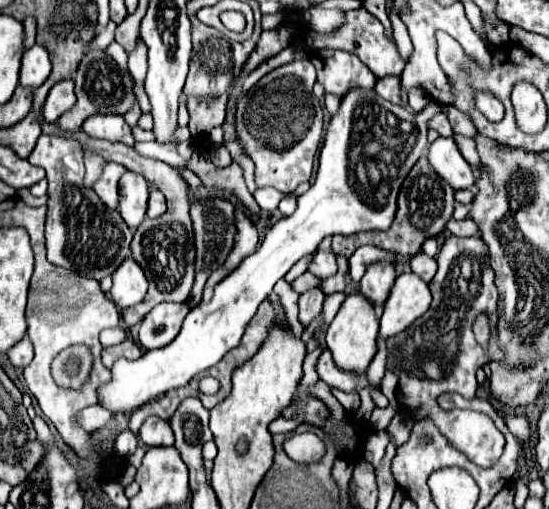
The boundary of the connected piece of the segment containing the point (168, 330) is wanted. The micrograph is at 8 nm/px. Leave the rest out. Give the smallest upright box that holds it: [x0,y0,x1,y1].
[139,302,191,350]

